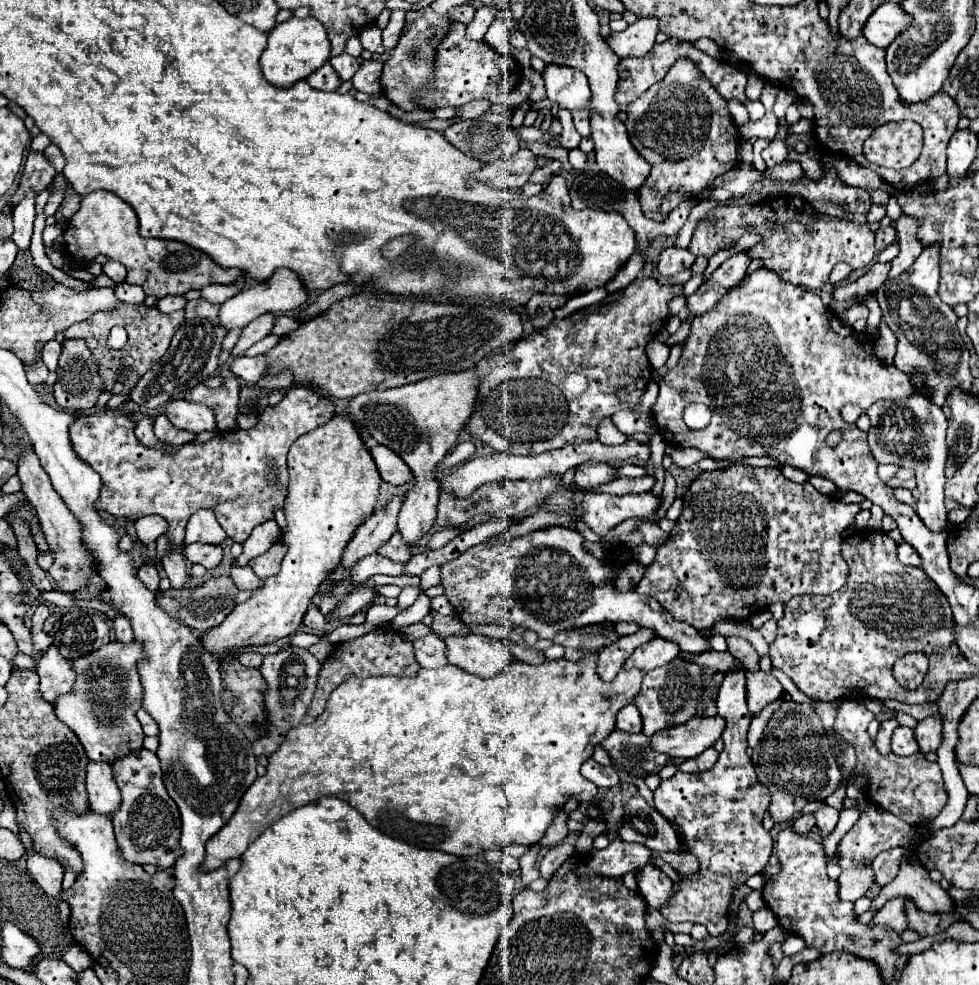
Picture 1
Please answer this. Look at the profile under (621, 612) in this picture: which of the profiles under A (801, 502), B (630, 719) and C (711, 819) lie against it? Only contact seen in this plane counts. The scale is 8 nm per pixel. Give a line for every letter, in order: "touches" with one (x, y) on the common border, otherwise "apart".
A: touches (666, 609)
B: apart
C: apart

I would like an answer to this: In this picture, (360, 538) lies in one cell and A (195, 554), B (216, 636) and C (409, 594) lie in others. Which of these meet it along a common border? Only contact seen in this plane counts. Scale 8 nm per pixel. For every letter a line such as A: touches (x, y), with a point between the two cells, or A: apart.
A: apart
B: touches (352, 536)
C: apart

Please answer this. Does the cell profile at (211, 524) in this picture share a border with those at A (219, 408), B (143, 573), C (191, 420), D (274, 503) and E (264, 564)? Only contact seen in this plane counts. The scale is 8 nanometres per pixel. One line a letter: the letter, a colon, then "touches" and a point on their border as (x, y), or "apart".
A: apart
B: apart
C: apart
D: touches (214, 514)
E: apart

